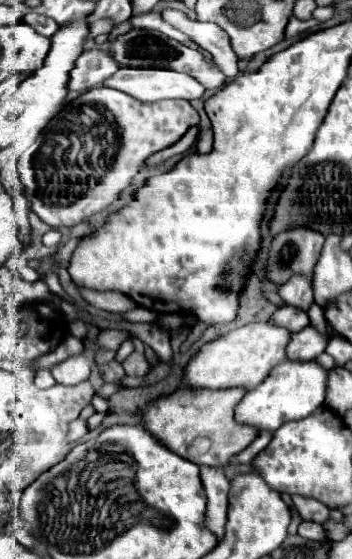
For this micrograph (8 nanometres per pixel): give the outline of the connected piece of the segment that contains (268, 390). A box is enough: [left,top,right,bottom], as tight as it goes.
[236,360,326,432]

